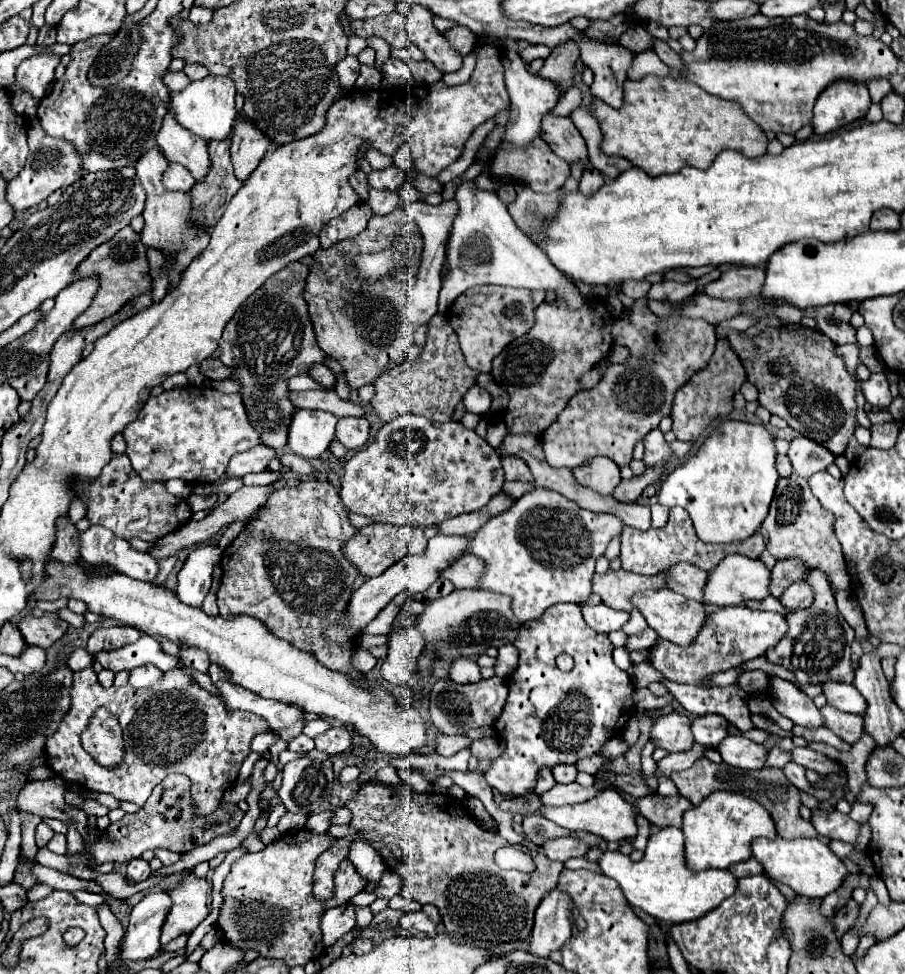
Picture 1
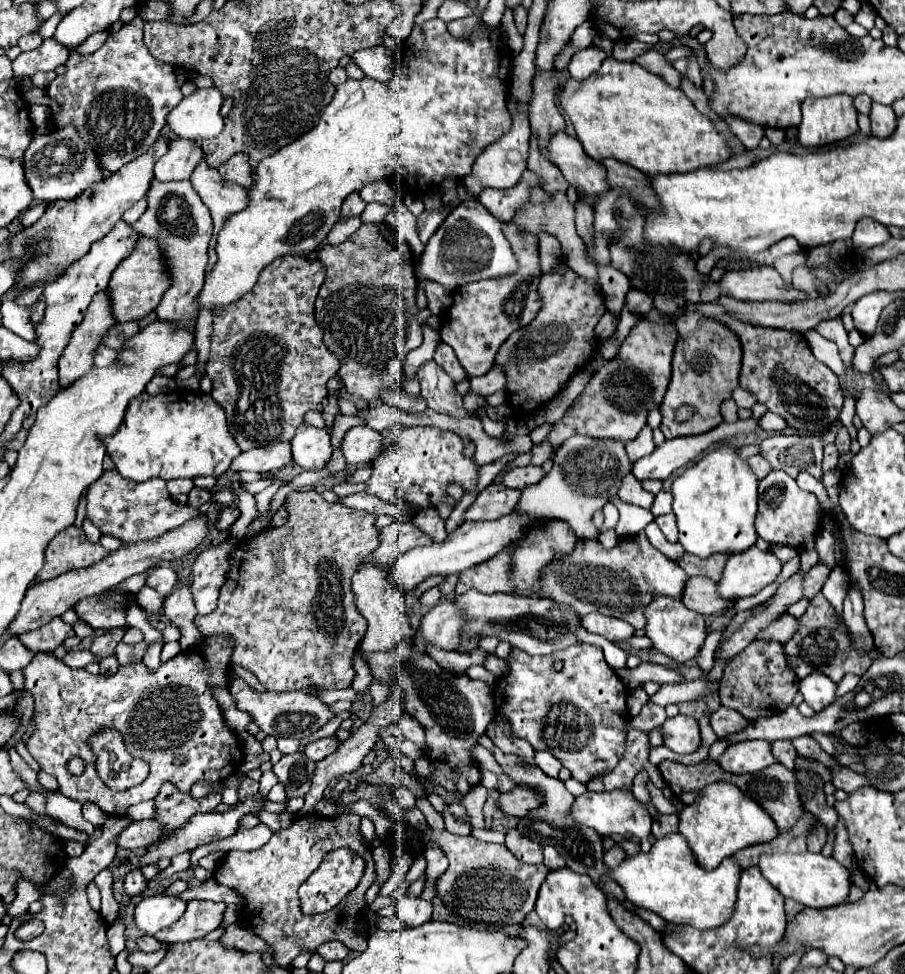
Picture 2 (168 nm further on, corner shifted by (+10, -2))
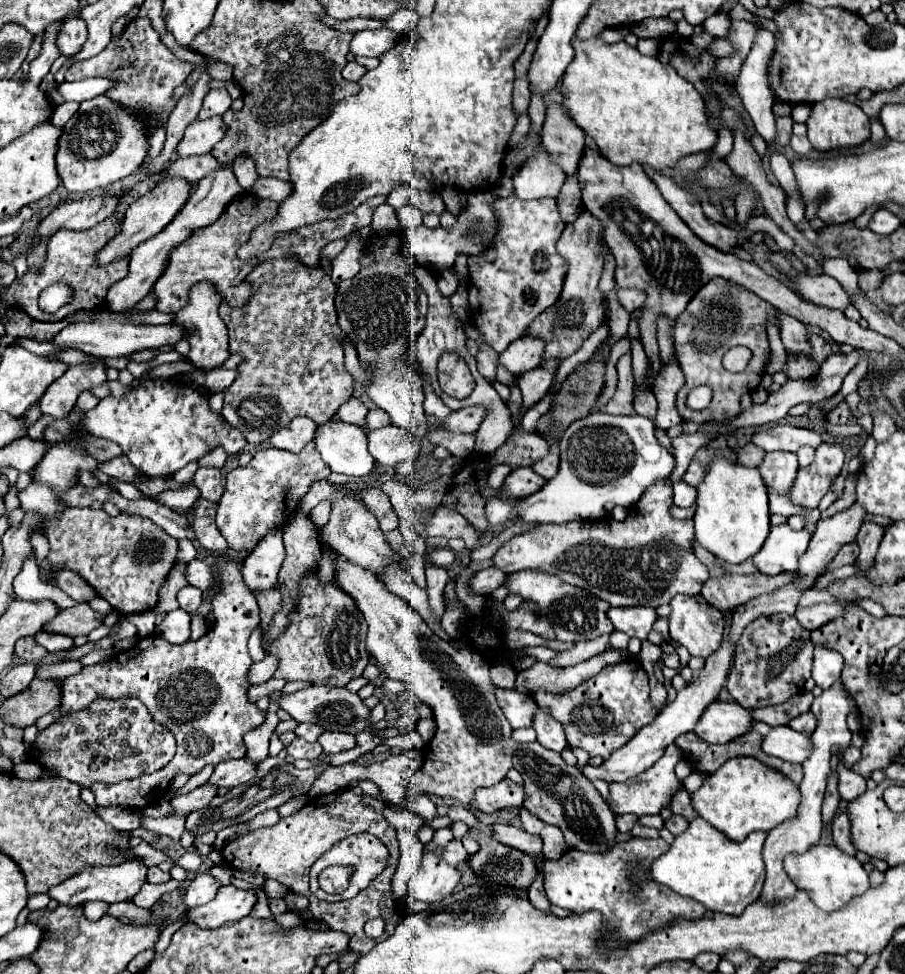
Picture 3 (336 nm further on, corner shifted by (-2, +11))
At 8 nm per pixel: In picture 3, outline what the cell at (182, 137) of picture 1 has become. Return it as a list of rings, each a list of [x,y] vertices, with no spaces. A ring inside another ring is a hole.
[[[259,177],[253,183],[253,187],[249,189],[249,193],[253,193],[255,197],[261,197],[261,199],[269,199],[269,201],[283,201],[285,197],[291,195],[291,183]]]

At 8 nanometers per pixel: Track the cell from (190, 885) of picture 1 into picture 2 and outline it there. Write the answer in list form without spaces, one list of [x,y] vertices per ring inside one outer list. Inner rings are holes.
[[[191,900],[187,906],[187,912],[173,924],[155,934],[159,942],[175,944],[175,942],[191,942],[197,938],[203,938],[205,934],[213,932],[223,924],[223,902],[203,902],[203,900]]]

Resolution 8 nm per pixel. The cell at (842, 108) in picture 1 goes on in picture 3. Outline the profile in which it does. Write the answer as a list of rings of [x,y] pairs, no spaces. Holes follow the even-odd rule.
[[[825,97],[823,101],[815,103],[811,107],[811,115],[807,119],[807,137],[811,145],[819,151],[829,151],[829,149],[839,149],[839,147],[853,147],[869,139],[871,129],[869,129],[869,117],[861,111],[859,105],[849,103],[841,97]]]

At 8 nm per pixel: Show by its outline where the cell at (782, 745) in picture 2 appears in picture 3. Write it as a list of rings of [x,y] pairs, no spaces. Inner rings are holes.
[[[807,711],[807,713],[803,713],[801,717],[789,721],[789,727],[791,727],[793,731],[797,731],[797,733],[807,733],[807,735],[811,735],[811,733],[815,731],[815,727],[817,727],[817,721],[815,721],[813,713]]]

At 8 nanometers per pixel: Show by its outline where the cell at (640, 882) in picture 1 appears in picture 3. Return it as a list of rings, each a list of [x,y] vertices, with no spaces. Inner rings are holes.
[[[697,817],[681,835],[675,837],[671,847],[651,863],[651,877],[673,893],[703,903],[707,911],[741,915],[747,905],[757,901],[765,881],[765,865],[761,859],[765,837],[765,831],[755,831],[743,843],[735,843],[723,837],[723,833],[705,819]]]

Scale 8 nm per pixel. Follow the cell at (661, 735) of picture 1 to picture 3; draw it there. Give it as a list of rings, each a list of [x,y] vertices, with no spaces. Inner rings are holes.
[[[713,701],[695,725],[695,735],[707,743],[727,743],[749,731],[751,725],[749,709],[737,703]]]

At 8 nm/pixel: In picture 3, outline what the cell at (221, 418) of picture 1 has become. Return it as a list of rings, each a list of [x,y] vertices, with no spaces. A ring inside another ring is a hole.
[[[149,379],[119,401],[101,399],[97,407],[87,411],[85,427],[95,437],[115,441],[129,461],[149,477],[173,475],[217,447],[223,447],[227,455],[239,455],[247,445],[243,433],[233,429],[221,413],[215,413],[203,393],[167,379]]]

